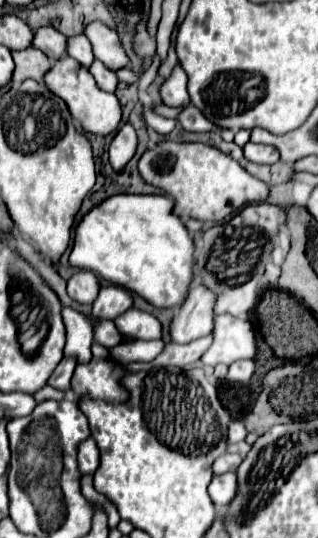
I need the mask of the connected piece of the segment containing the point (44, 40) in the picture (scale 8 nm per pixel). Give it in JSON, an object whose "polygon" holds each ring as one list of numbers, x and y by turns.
{"polygon":[[40,27,34,33,32,45,38,47,42,53,46,53,52,61,66,57,66,37,54,27]]}

